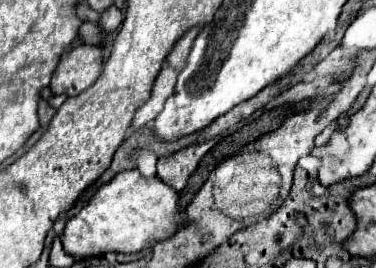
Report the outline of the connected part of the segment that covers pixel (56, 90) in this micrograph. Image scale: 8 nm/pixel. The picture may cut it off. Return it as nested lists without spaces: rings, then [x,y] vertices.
[[[77,46],[65,52],[53,72],[51,90],[53,94],[77,96],[87,90],[103,72],[103,54],[99,46]]]

